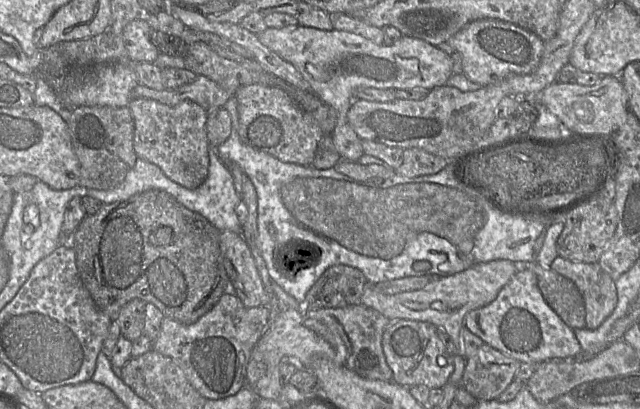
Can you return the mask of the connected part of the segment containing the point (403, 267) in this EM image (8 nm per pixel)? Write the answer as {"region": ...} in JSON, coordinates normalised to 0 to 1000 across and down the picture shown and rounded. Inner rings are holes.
{"region":[[[367,232],[355,244],[350,264],[361,284],[361,328],[338,359],[339,377],[350,401],[373,403],[395,447],[402,474],[403,606],[425,685],[470,743],[477,743],[481,709],[509,658],[527,645],[555,653],[567,665],[575,692],[589,694],[642,675],[703,675],[742,645],[772,636],[795,636],[805,645],[838,638],[834,597],[853,553],[844,540],[800,528],[767,504],[752,474],[711,438],[708,396],[677,428],[633,433],[617,423],[595,452],[588,452],[577,438],[552,438],[523,411],[494,413],[484,403],[448,399],[394,364],[377,347],[372,328]],[[466,589],[483,599],[488,638],[494,621],[498,621],[498,636],[464,663],[463,653],[442,643],[441,611],[445,599]]]}

